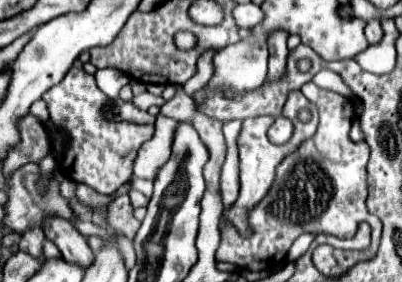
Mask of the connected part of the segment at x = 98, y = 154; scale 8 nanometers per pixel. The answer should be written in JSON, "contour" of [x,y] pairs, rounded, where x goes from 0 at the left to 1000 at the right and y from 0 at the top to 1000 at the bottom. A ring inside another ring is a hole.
{"contour":[[[179,238],[144,301],[119,316],[104,351],[119,372],[124,415],[174,479],[174,514],[154,564],[154,606],[164,628],[189,649],[224,656],[254,691],[279,691],[294,663],[323,642],[338,543],[363,486],[383,479],[383,443],[289,436],[259,415],[259,372],[269,358],[264,337],[239,309],[229,266],[189,238]]]}

